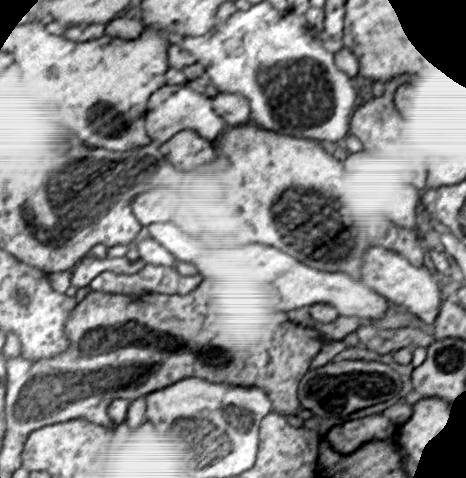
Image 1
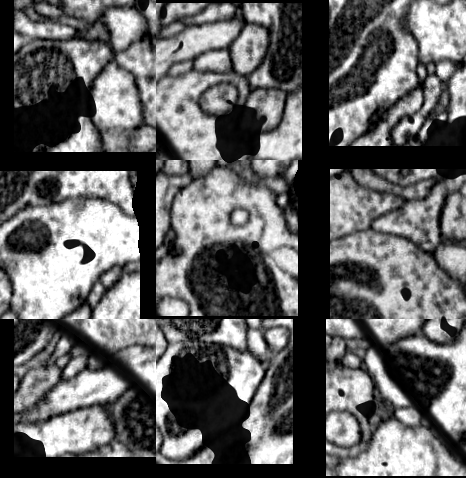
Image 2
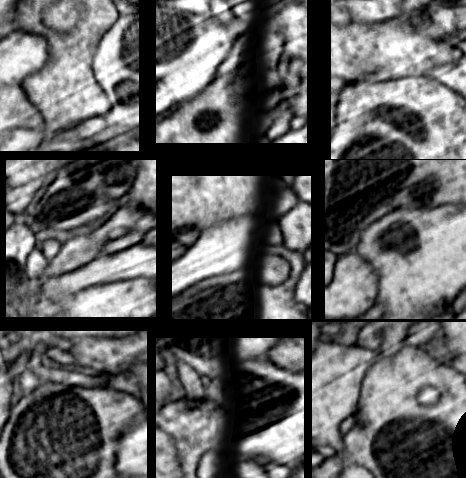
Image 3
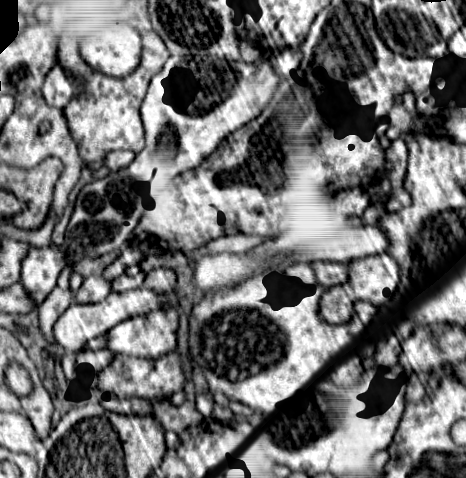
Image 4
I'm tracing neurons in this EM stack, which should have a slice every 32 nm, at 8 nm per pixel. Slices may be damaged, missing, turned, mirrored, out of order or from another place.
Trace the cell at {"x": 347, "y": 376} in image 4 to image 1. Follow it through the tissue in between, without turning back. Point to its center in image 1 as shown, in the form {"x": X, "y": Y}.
{"x": 234, "y": 110}

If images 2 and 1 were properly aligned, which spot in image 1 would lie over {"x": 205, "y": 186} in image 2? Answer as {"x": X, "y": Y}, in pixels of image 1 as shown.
{"x": 169, "y": 21}

